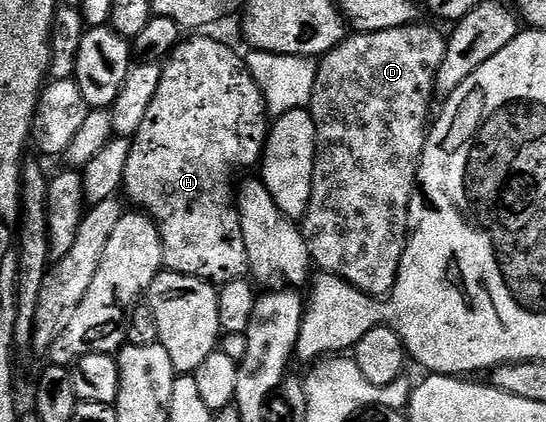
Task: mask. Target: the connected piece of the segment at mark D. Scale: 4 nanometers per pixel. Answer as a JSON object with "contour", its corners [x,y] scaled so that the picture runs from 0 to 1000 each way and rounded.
{"contour":[[[771,59],[716,66],[709,76],[679,76],[678,81],[641,78],[630,100],[621,102],[604,128],[593,130],[586,140],[577,190],[577,218],[562,254],[581,296],[581,367],[577,370],[577,408],[570,436],[570,474],[555,519],[555,552],[559,576],[566,581],[566,609],[571,628],[582,642],[621,654],[628,666],[641,668],[659,694],[672,697],[679,706],[703,709],[720,690],[720,675],[731,645],[731,626],[738,616],[742,576],[749,569],[753,543],[749,486],[760,467],[764,403],[771,393],[778,322],[789,296],[786,249],[797,242],[793,211],[804,171],[804,152],[811,152],[817,92],[797,64]]]}

